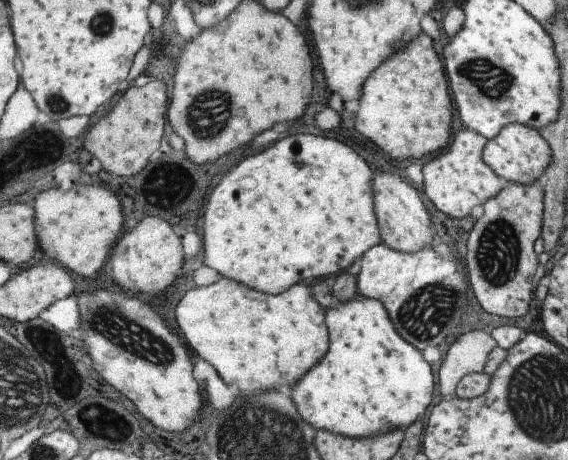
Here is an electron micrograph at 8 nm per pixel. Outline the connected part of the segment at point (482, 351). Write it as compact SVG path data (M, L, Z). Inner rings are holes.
M473 330L460 335L447 348L439 369L439 391L443 395L456 393L458 384L468 374L484 371L490 351L499 343L491 333Z

